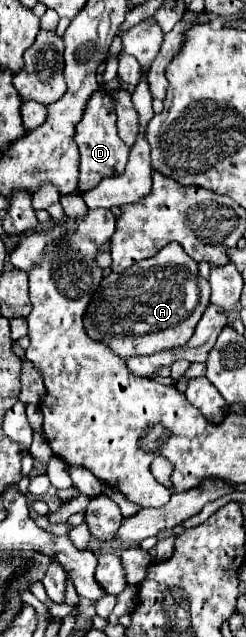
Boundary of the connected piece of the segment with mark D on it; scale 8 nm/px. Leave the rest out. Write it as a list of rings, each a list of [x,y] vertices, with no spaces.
[[[102,88],[96,92],[96,96],[92,96],[88,100],[84,116],[76,126],[74,140],[80,148],[80,184],[78,184],[78,188],[82,192],[92,190],[106,176],[120,176],[124,172],[130,148],[120,140],[120,136],[116,132],[116,114],[114,114],[112,98],[110,98],[110,94],[102,92]]]

